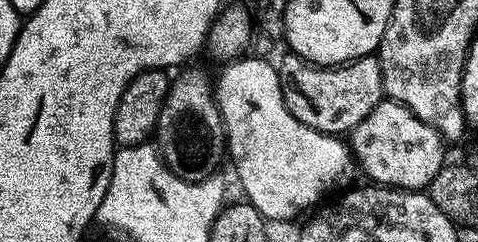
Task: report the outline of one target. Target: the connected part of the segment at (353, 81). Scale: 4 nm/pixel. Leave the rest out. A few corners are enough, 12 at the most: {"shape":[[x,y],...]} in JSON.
{"shape":[[286,54],[288,110],[349,134],[384,99],[377,55],[323,66]]}

